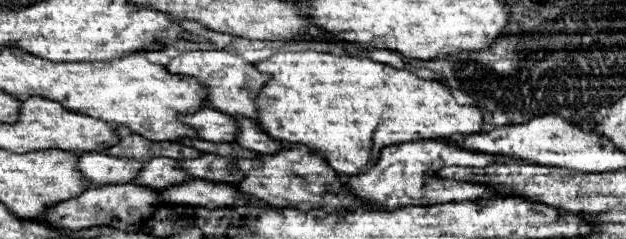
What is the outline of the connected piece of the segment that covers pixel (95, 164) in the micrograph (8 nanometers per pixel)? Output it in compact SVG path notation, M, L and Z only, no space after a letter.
M84 152L78 154L78 172L84 176L86 182L92 186L100 184L124 184L132 182L132 176L140 170L138 160L124 160L106 156L104 152Z

